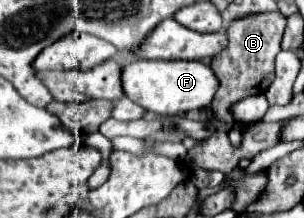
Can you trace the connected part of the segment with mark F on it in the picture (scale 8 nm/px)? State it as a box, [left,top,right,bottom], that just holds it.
[123,59,219,113]

